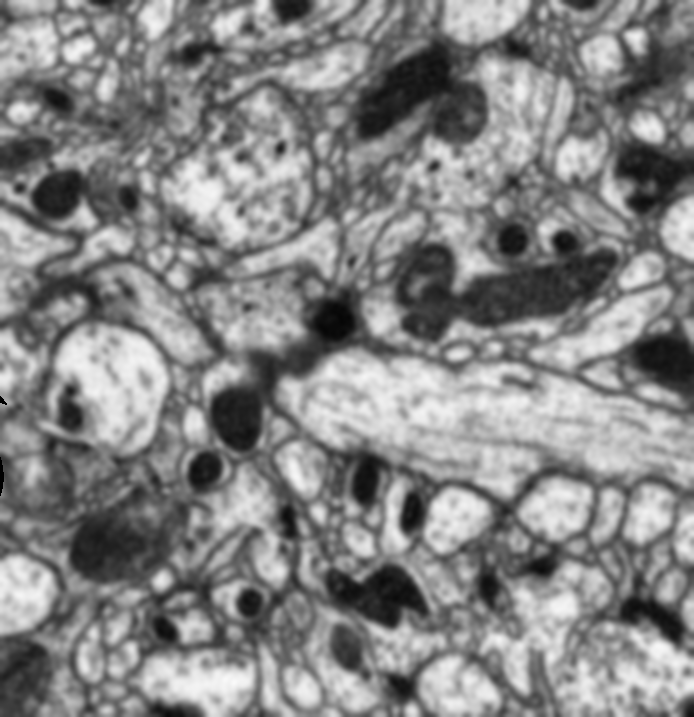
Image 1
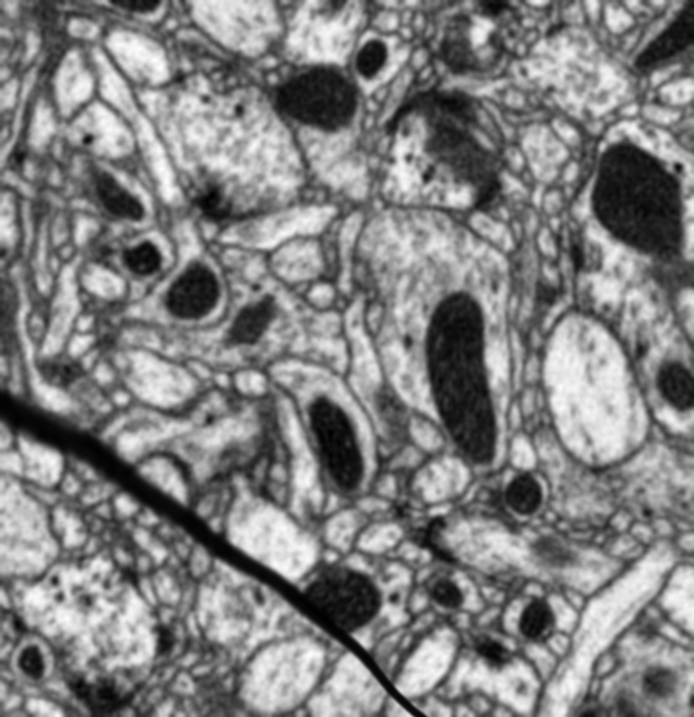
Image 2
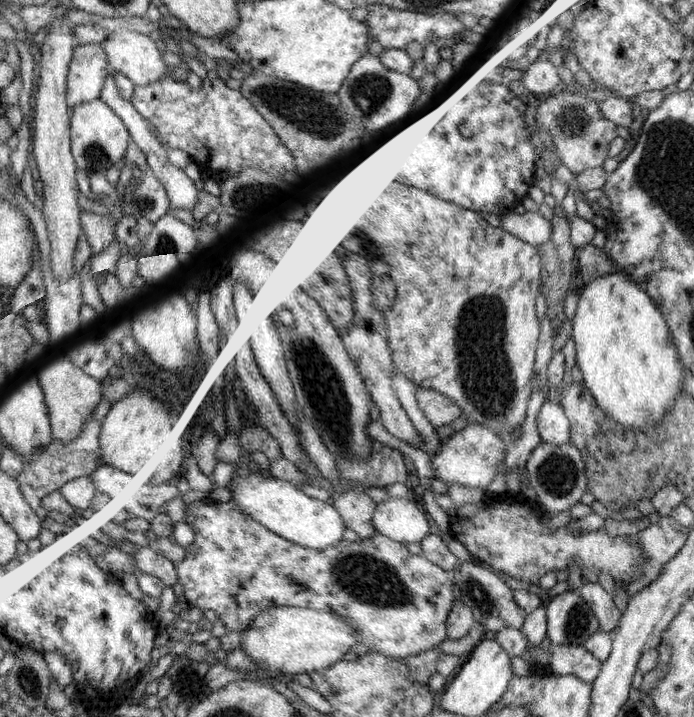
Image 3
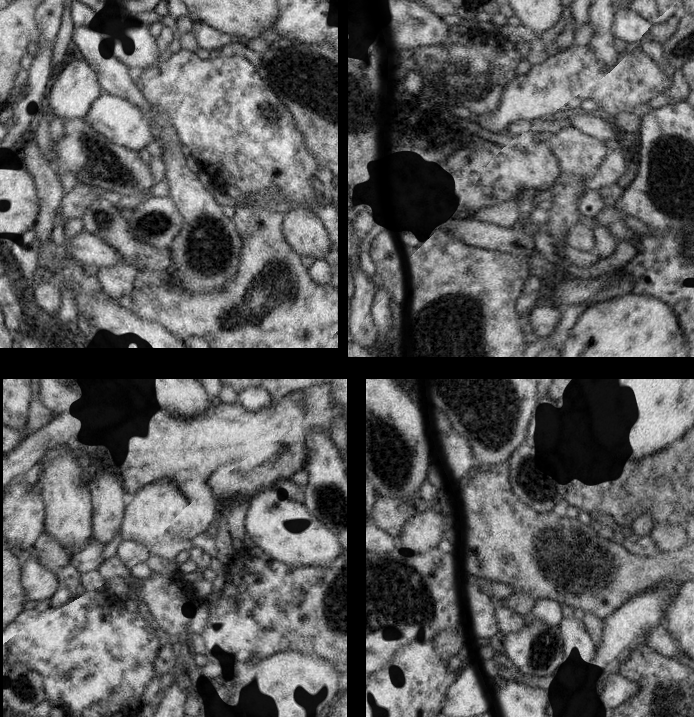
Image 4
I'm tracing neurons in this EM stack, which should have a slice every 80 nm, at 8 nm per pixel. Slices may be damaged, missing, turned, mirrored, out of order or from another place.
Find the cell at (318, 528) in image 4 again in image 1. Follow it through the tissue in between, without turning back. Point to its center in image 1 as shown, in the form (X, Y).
(455, 515)

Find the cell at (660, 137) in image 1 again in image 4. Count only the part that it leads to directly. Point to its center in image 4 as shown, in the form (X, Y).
(77, 89)

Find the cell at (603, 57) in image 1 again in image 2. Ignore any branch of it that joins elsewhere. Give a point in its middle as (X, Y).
(143, 59)

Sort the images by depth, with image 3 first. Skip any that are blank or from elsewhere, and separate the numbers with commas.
3, 2, 4, 1

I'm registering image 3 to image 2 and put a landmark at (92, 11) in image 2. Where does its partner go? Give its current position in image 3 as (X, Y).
(89, 14)

